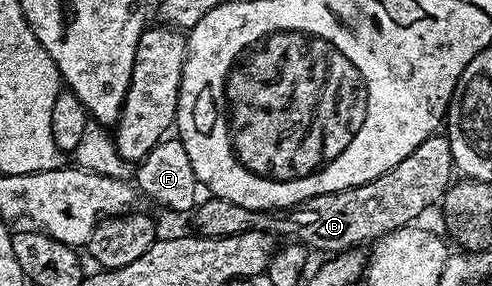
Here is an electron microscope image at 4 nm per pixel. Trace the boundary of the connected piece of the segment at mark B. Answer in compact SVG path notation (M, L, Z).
M436 134L425 138L409 158L397 162L393 170L381 174L377 179L365 182L356 188L314 196L309 201L296 204L294 208L272 208L266 212L237 206L220 196L208 195L194 209L194 231L200 236L225 238L242 232L269 232L276 237L290 238L306 244L308 249L323 254L349 252L358 249L359 244L376 242L393 230L406 228L420 218L426 208L442 201L443 195L453 183L451 172L456 171L453 150L449 150L446 135Z

